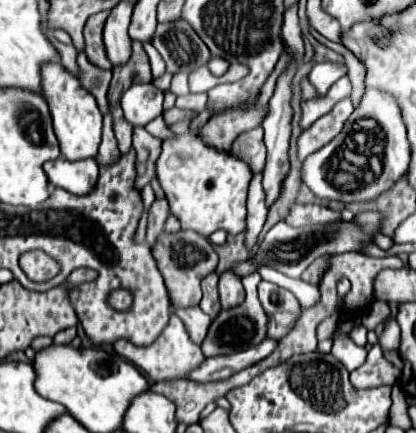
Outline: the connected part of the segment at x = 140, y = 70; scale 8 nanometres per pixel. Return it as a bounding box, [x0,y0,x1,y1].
[111,40,151,94]

